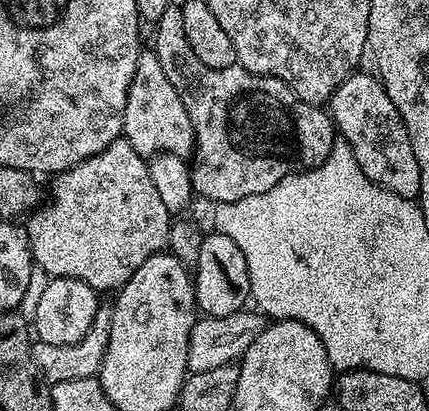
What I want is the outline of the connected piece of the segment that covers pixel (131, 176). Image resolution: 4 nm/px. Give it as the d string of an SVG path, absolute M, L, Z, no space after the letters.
M121 136L115 138L105 150L98 152L98 156L90 156L86 160L82 160L82 164L72 166L69 170L64 170L60 174L55 175L51 179L52 199L49 200L48 207L45 210L42 210L43 208L36 208L26 218L28 246L32 250L33 263L37 267L44 269L52 278L74 277L92 286L97 292L103 292L103 290L112 290L111 292L119 291L120 287L126 284L126 280L130 280L130 276L134 276L134 272L138 268L142 268L142 264L146 264L146 260L150 256L161 253L168 245L170 215L161 197L158 196L158 191L151 180L148 168L149 163L146 159L138 152L134 152L134 148L130 148L128 141Z

